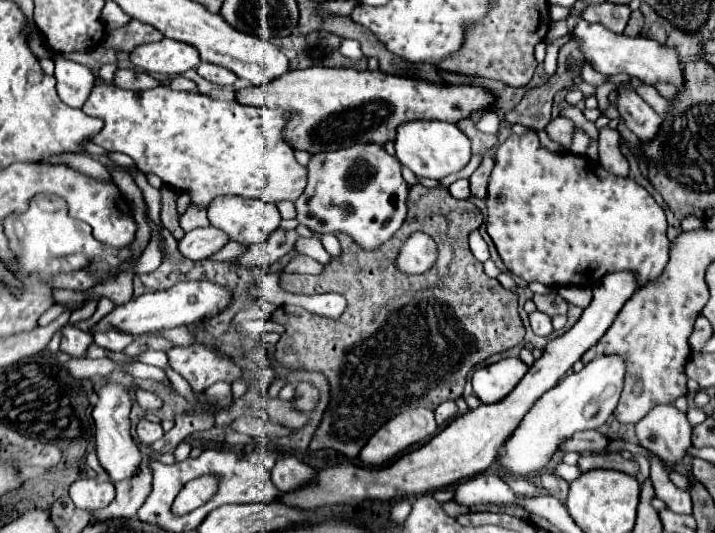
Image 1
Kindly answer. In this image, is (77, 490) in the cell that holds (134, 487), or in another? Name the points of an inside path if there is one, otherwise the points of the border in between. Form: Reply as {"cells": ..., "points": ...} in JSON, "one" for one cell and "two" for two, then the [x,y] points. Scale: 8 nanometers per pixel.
{"cells":"two","points":[[92,514],[93,511],[104,509],[106,508],[106,506],[108,506],[108,504],[112,503],[112,500],[114,500],[115,498],[115,483]]}

